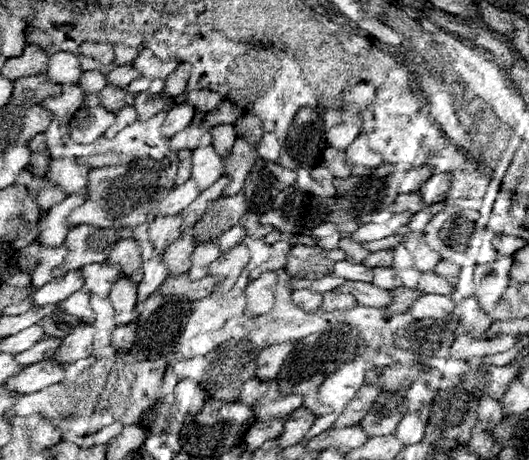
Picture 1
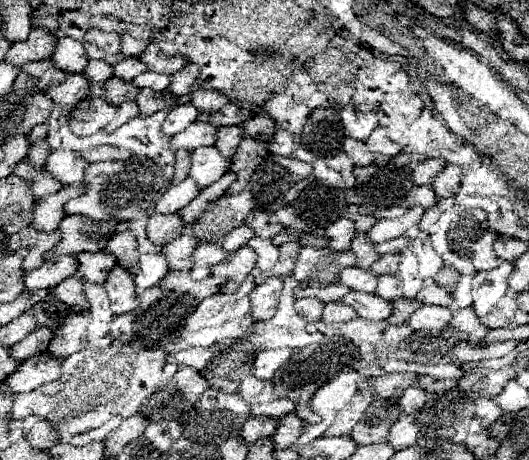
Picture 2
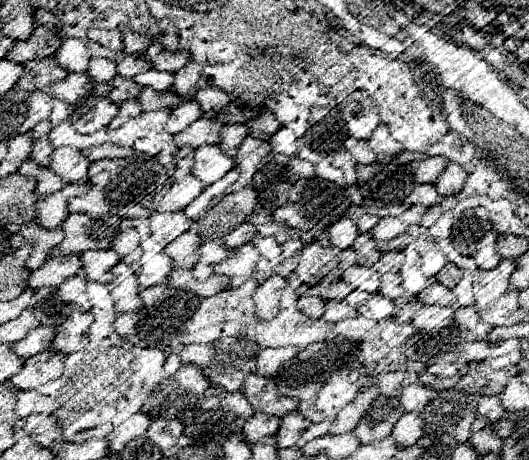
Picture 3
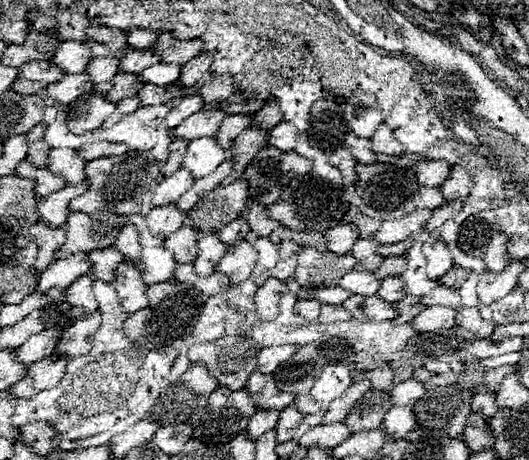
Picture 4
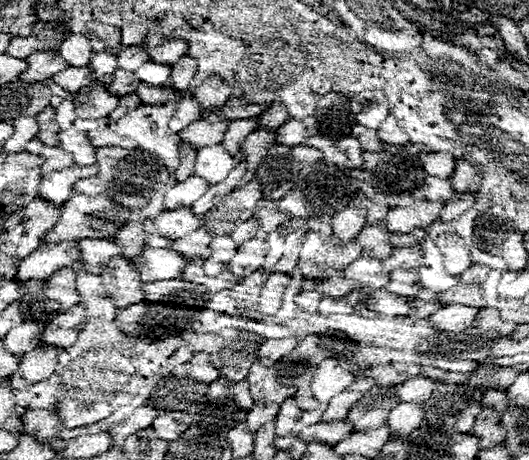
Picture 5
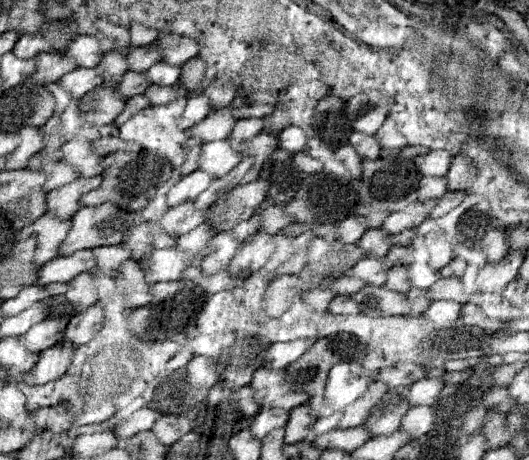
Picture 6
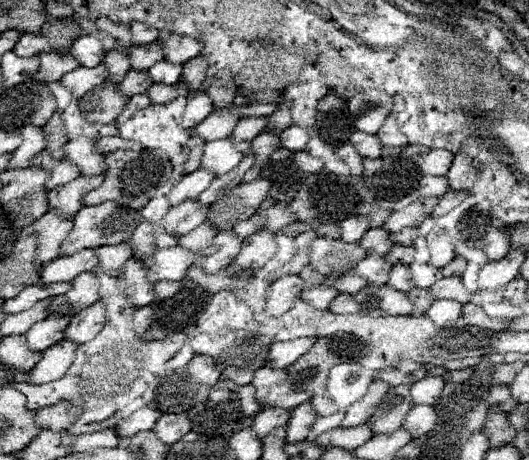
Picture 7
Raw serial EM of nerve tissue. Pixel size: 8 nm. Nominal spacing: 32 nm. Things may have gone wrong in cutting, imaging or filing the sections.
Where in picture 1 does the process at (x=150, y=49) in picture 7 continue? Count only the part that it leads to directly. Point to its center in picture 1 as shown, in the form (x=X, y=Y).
(x=120, y=77)

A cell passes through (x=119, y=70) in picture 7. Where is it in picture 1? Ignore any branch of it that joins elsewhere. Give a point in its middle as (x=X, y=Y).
(x=91, y=83)

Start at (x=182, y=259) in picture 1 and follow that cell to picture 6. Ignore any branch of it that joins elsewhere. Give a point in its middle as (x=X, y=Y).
(x=197, y=243)

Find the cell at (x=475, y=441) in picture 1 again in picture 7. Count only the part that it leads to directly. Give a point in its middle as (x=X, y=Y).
(x=501, y=432)

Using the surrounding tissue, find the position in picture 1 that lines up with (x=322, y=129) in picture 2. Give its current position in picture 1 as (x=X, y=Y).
(x=306, y=133)

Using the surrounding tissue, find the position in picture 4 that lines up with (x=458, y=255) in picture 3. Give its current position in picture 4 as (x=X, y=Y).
(x=463, y=259)

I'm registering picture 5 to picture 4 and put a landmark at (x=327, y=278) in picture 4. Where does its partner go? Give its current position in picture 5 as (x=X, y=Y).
(x=327, y=269)

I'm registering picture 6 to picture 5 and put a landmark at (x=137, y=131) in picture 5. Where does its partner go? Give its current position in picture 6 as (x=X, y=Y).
(x=141, y=134)

